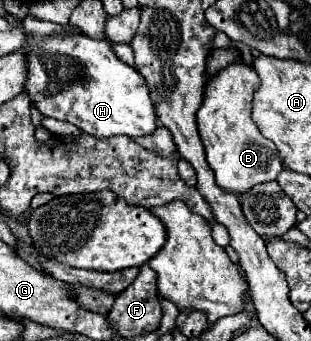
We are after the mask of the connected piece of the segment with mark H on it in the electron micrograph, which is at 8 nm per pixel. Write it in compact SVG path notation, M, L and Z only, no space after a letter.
M55 32L29 48L23 88L43 116L65 120L97 138L119 134L137 138L157 128L157 114L145 78L121 62L107 40L95 40L81 32L71 36Z

